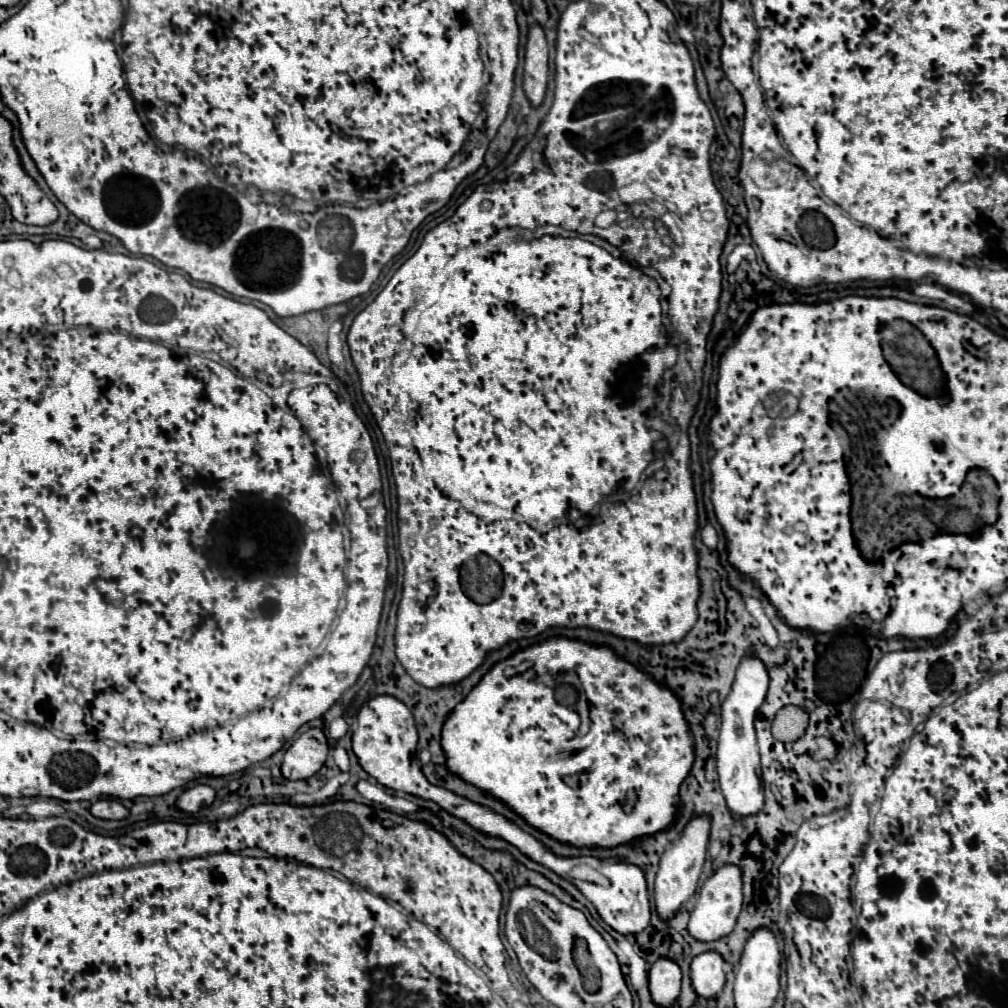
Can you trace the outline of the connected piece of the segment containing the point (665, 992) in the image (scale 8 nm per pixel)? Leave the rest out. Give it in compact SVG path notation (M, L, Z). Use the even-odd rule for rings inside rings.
M659 957L649 969L649 991L657 1005L671 1007L681 989L681 969L675 961Z

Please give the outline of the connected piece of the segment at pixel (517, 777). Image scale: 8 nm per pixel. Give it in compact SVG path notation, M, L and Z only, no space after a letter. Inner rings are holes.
M553 637L551 641L543 641L539 645L533 645L529 649L517 651L515 655L511 655L505 661L499 661L483 679L481 683L469 693L469 697L465 701L461 701L455 707L455 713L451 713L451 717L447 717L447 725L443 725L443 751L447 753L447 767L459 775L463 781L471 781L471 785L475 785L477 789L487 789L487 793L495 793L495 797L499 797L501 801L507 801L507 805L511 805L511 809L525 817L525 821L529 825L533 825L535 829L551 835L553 839L561 841L561 843L571 843L575 847L617 847L621 843L629 843L641 835L653 835L657 831L663 831L667 827L673 825L675 821L675 801L679 801L679 785L683 783L683 777L689 775L691 765L693 765L693 735L689 731L687 721L683 719L681 713L681 703L679 699L665 687L657 685L651 677L647 677L645 673L641 673L639 669L635 669L631 663L615 657L615 653L611 653L611 649L603 649L603 647L595 647L583 641L571 641L565 637ZM563 671L575 671L579 685L567 685L567 683L557 683L557 685L545 685L539 677L539 673L563 673ZM579 699L587 701L589 707L589 731L585 735L579 733L581 727L581 715L577 711L577 703ZM575 773L581 773L579 777L579 787L571 789L569 785L565 785L563 777L571 777ZM633 789L635 791L635 803L631 807L629 813L623 811L621 801L627 795L627 791Z

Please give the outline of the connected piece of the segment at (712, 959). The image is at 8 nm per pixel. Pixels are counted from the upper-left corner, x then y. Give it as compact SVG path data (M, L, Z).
M705 951L691 961L691 981L699 999L709 999L721 993L725 985L723 957L717 951Z

